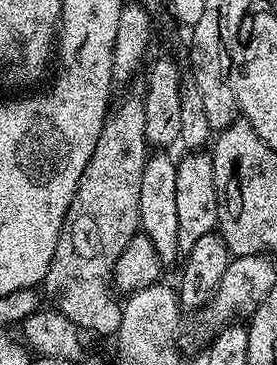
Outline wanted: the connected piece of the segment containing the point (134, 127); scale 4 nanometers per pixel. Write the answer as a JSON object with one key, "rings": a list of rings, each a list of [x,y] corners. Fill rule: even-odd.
{"rings":[[[130,94],[117,106],[118,103],[107,113],[100,140],[96,140],[96,152],[92,152],[92,160],[88,160],[84,176],[80,176],[80,184],[72,196],[72,204],[58,228],[56,252],[52,252],[52,260],[44,272],[44,283],[46,282],[47,292],[54,297],[52,306],[55,311],[78,326],[82,332],[95,330],[98,334],[110,336],[117,335],[122,319],[122,307],[119,299],[114,299],[115,291],[112,289],[114,269],[116,260],[120,260],[124,248],[128,248],[132,236],[140,230],[140,180],[148,157],[142,98]]]}

